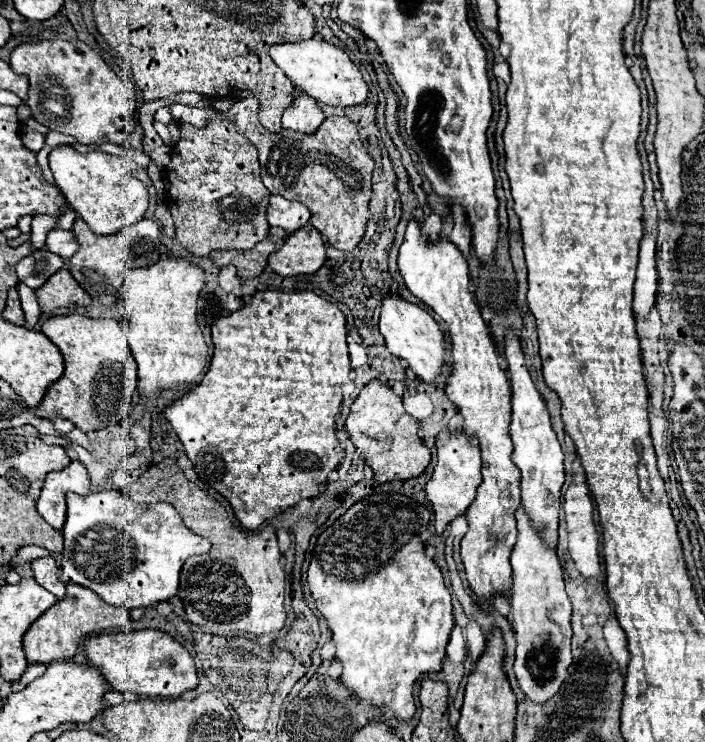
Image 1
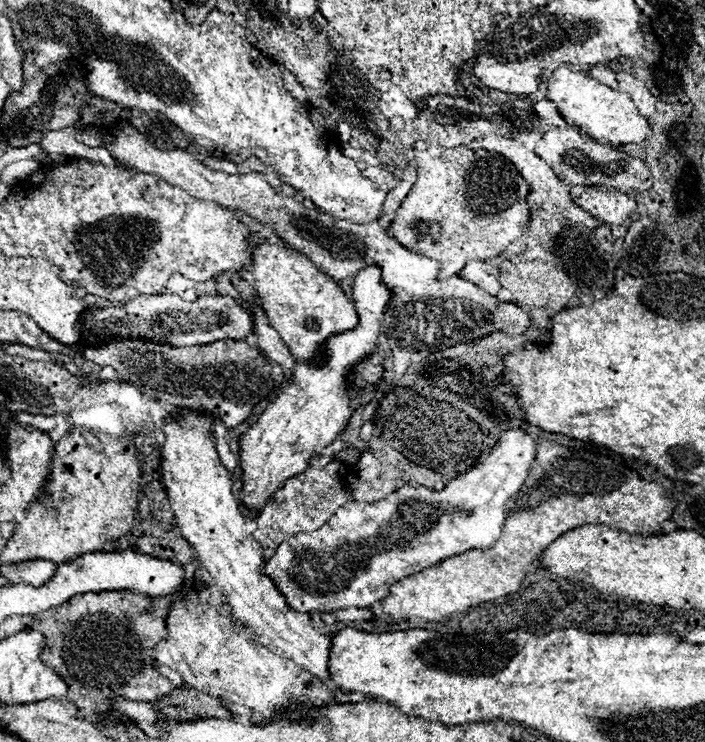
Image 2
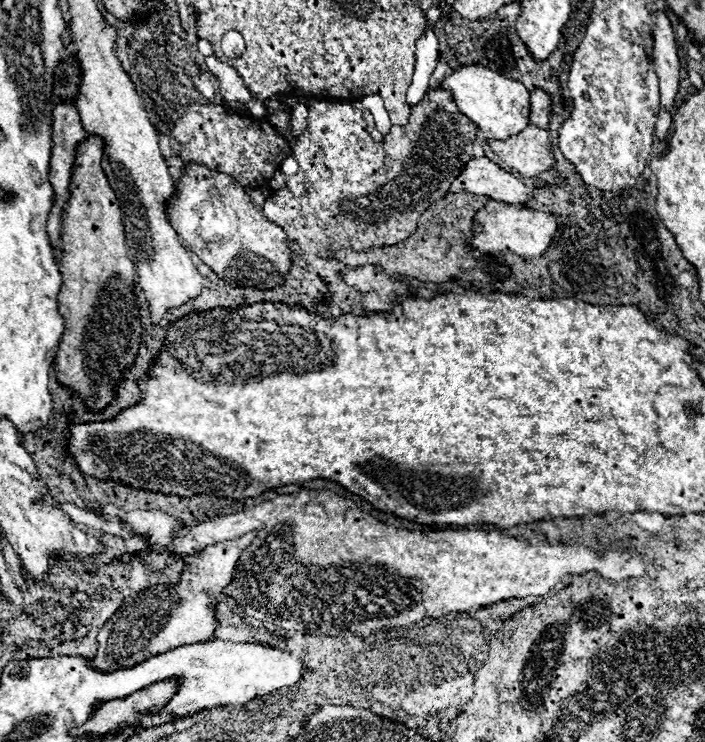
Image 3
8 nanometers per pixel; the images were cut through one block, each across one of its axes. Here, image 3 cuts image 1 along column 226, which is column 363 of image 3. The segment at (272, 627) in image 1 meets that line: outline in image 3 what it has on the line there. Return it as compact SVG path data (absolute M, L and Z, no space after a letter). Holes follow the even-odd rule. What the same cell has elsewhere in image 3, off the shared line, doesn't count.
M304 490L298 494L278 496L276 500L265 501L243 512L216 516L194 524L184 524L160 510L124 512L112 504L102 502L92 502L90 508L100 508L106 516L116 516L134 534L142 536L142 540L148 542L146 564L152 570L162 570L176 558L184 560L188 556L194 556L198 550L204 550L206 546L212 546L216 542L224 542L228 538L234 540L252 530L258 530L258 536L240 554L232 582L224 588L224 594L238 602L238 608L244 612L244 616L260 622L270 622L286 632L298 630L306 636L308 632L314 632L314 636L324 632L382 632L382 628L376 628L376 622L394 624L396 620L398 626L410 626L414 622L420 622L422 618L446 616L450 612L468 612L470 608L488 606L508 598L542 596L550 588L554 588L554 584L558 584L566 574L584 574L596 570L610 580L624 580L644 574L644 564L636 554L630 556L620 552L606 552L604 558L598 558L584 546L532 546L525 540L516 540L498 530L478 528L412 532L380 522L368 512L364 514L356 506L356 502L342 498L330 490ZM354 610L364 610L368 614L352 616Z

